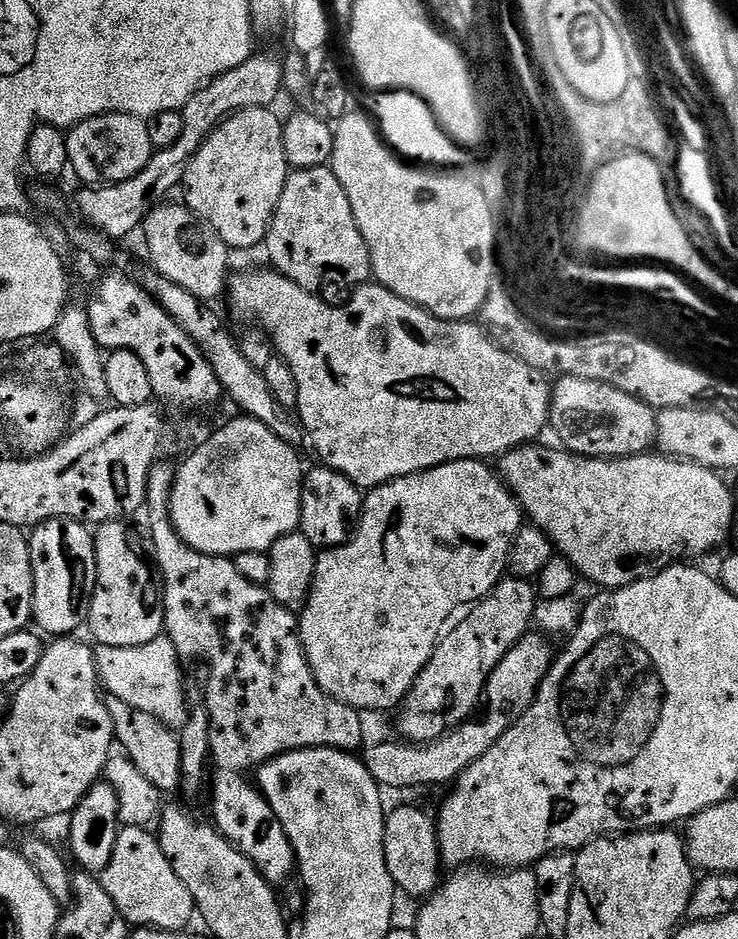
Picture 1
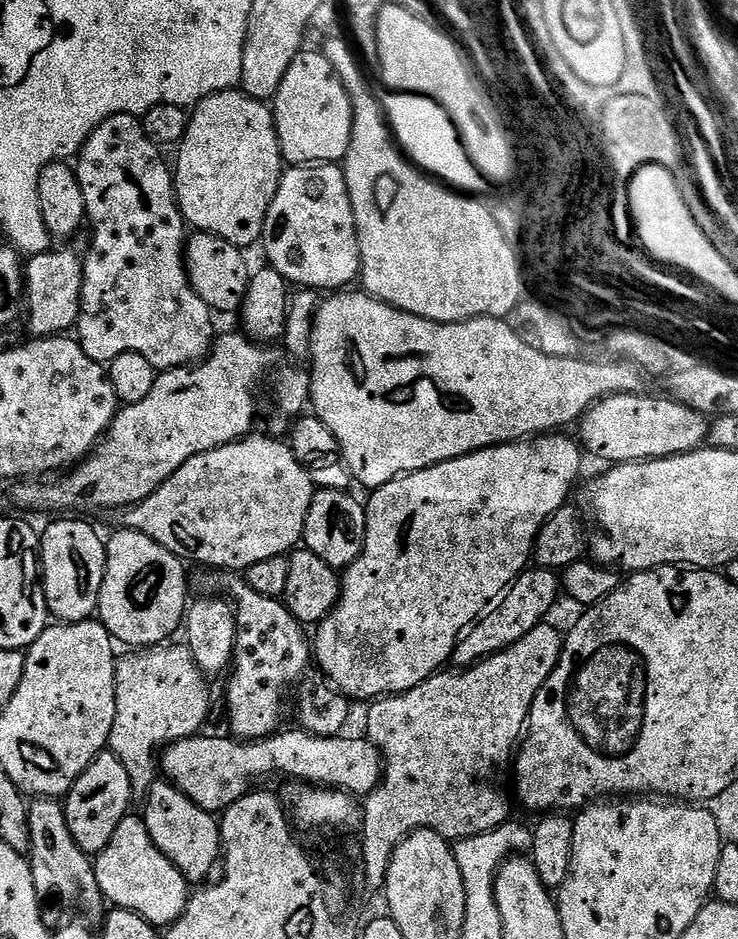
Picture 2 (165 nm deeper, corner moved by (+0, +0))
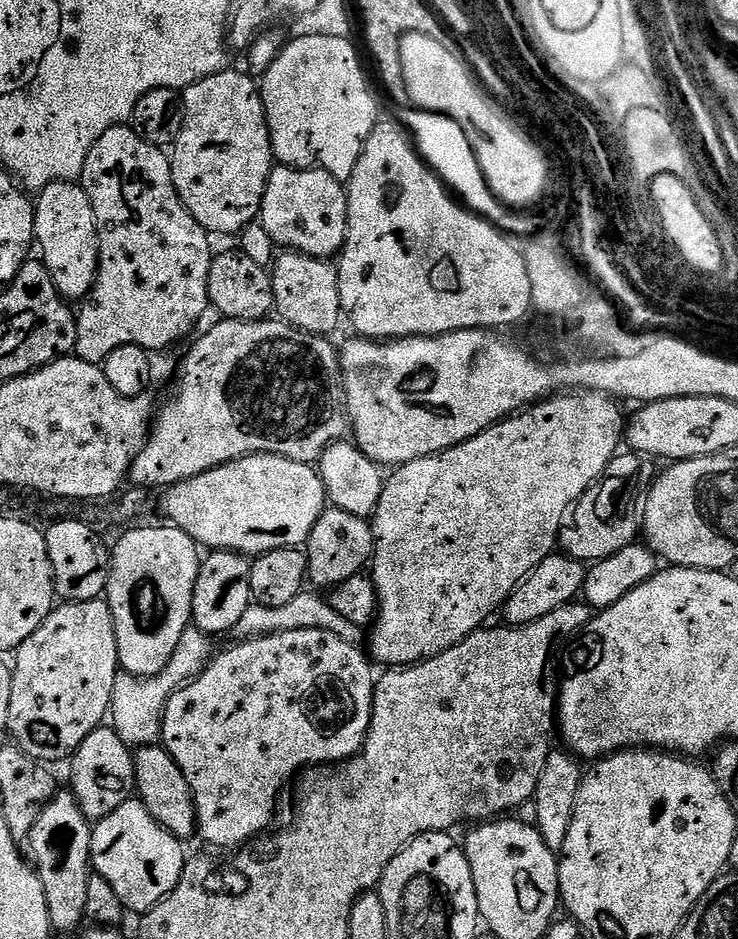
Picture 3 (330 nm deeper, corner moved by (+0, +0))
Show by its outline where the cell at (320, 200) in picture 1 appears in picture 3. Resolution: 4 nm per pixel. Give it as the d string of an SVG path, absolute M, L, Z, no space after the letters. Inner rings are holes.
M273 167L258 217L266 234L281 249L332 258L348 236L348 193L345 185L320 168Z

